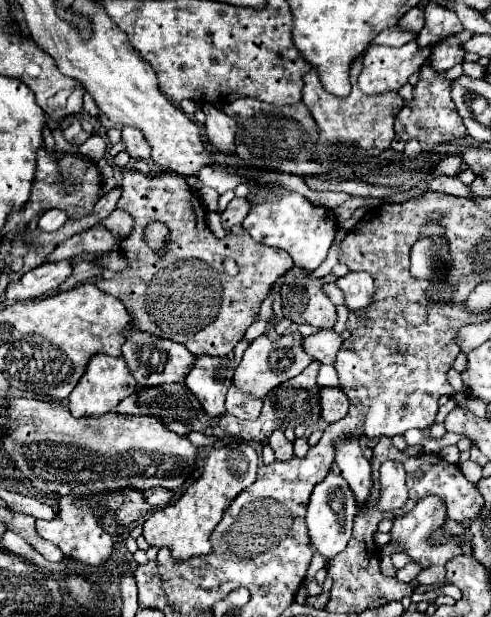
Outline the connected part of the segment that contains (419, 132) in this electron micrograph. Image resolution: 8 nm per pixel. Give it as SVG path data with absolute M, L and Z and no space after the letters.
M435 71L433 75L419 75L419 77L421 79L413 89L413 101L407 103L395 119L395 133L403 141L417 137L423 145L423 151L433 151L435 145L453 141L455 137L463 137L467 131L465 131L461 117L457 115L455 103L449 93L451 81L447 81L441 73L435 73Z

